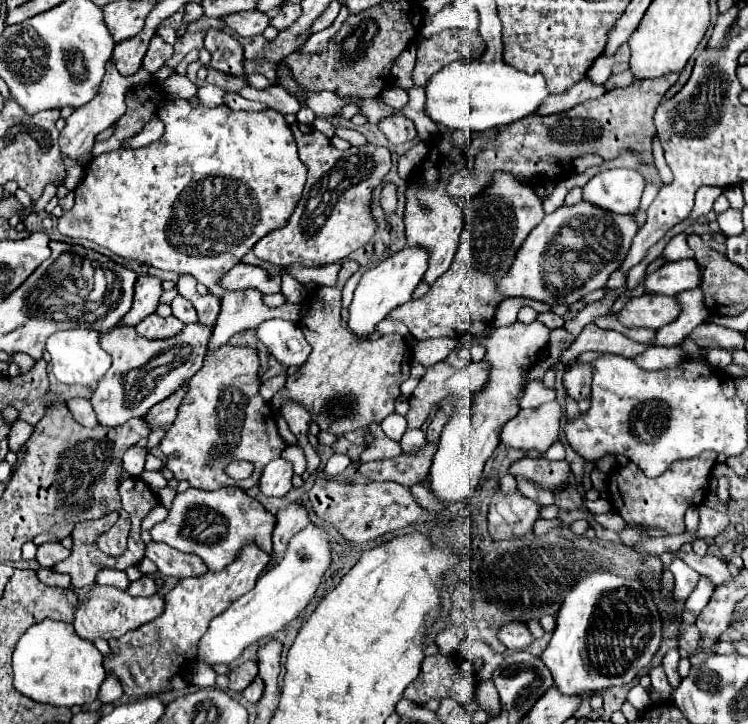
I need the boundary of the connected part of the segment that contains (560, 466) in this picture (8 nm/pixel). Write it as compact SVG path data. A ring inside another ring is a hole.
M525 456L517 462L513 462L513 466L509 466L509 474L529 478L529 480L541 484L543 488L555 490L567 482L567 478L571 476L571 470L569 470L569 464L565 460L551 462L545 458L535 460L535 458Z

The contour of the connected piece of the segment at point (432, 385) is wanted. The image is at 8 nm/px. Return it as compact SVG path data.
M447 360L425 368L425 376L419 380L419 386L409 398L411 408L405 416L409 428L421 428L423 422L429 418L431 408L443 404L447 398L453 396L453 392L445 388L445 382L453 374L455 374L455 368Z

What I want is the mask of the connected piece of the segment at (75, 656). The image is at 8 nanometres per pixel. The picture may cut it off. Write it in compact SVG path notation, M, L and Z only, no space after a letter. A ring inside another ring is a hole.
M43 620L31 626L17 642L11 666L15 690L33 702L51 706L91 704L105 680L103 654L91 640L79 638L71 624L57 620Z

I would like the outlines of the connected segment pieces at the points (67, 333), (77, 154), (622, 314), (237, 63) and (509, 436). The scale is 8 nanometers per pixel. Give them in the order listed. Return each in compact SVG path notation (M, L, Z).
M73 328L73 330L63 330L53 334L47 340L47 352L51 356L51 372L55 378L63 384L81 384L87 388L93 388L99 378L109 370L111 366L111 356L101 348L99 344L99 332L87 330L87 328Z
M113 58L107 62L107 72L103 76L103 82L99 86L99 94L87 104L87 106L81 106L79 110L75 110L67 120L65 120L65 128L61 130L59 134L59 148L61 148L61 154L71 158L71 160L77 160L81 162L83 166L91 160L91 150L93 150L93 144L95 144L95 136L99 132L103 132L105 128L109 128L113 122L117 122L127 106L125 106L125 94L131 90L131 88L137 88L141 86L143 82L147 82L147 78L151 78L151 74L147 70L139 70L137 74L133 74L133 78L125 78L117 72L115 68L115 62Z
M643 294L641 298L631 298L619 310L617 318L625 328L653 328L659 330L665 324L677 320L679 304L673 296Z
M209 30L205 36L205 48L211 54L211 62L207 64L207 68L231 76L243 74L243 48L233 36L221 30Z
M547 402L537 408L525 408L507 422L501 432L501 442L509 448L539 450L545 452L559 440L561 432L561 406L559 402Z

